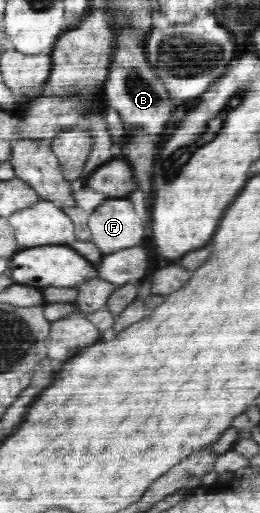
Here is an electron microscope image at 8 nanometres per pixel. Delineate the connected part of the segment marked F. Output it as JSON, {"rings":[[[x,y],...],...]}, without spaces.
{"rings":[[[107,198],[97,209],[90,215],[88,226],[92,233],[91,241],[104,253],[110,254],[121,249],[139,246],[145,237],[143,228],[146,220],[141,219],[135,212],[135,207],[126,198]]]}

